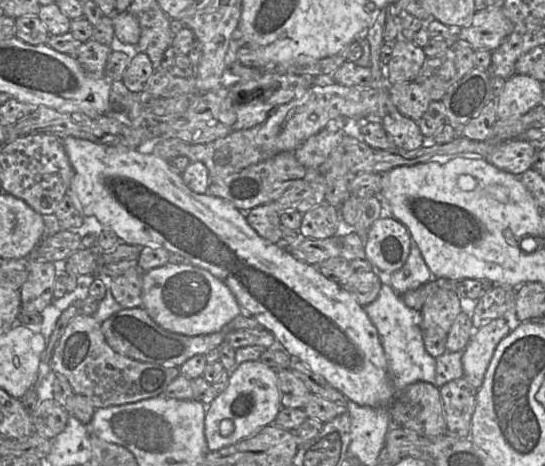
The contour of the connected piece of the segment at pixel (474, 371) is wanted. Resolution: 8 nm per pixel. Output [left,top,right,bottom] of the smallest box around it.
[462,318,510,389]

